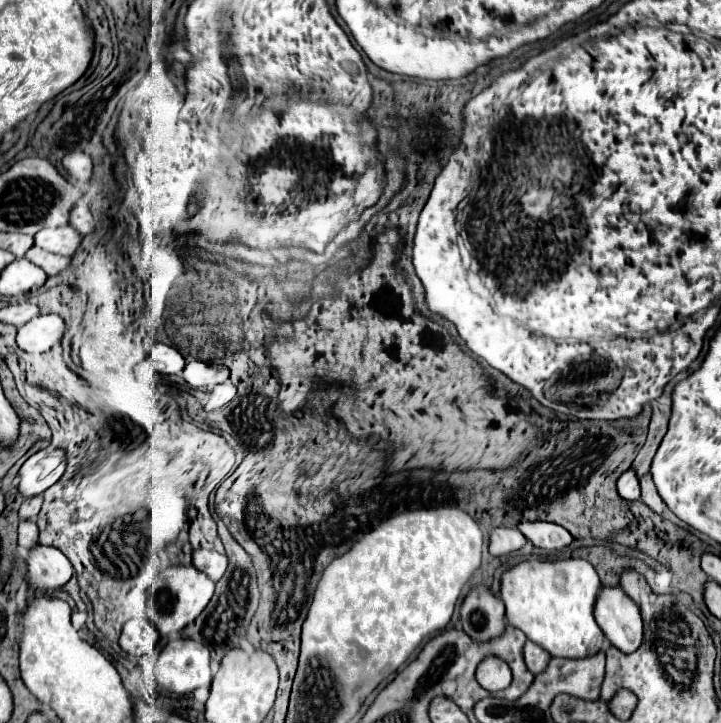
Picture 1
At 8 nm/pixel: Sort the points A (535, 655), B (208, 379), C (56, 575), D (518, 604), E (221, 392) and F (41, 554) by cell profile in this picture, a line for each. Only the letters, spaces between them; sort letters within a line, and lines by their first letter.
A
B
C F
D
E

